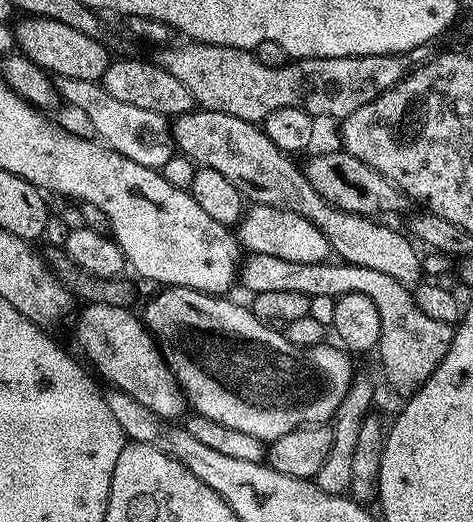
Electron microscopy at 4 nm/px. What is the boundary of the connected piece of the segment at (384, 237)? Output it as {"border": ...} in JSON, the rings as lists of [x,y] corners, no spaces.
{"border":[[[192,110],[184,116],[174,117],[170,127],[174,147],[182,155],[194,160],[200,168],[225,174],[225,178],[229,178],[229,182],[233,182],[252,205],[264,204],[289,210],[313,222],[313,226],[325,234],[332,253],[342,263],[369,266],[369,270],[389,274],[389,278],[397,278],[397,282],[408,286],[420,283],[421,256],[415,253],[416,245],[410,235],[402,236],[397,229],[379,224],[383,222],[378,219],[358,216],[325,202],[325,198],[321,198],[307,181],[306,171],[300,165],[298,168],[288,153],[277,150],[258,123],[233,118],[233,114]]]}

